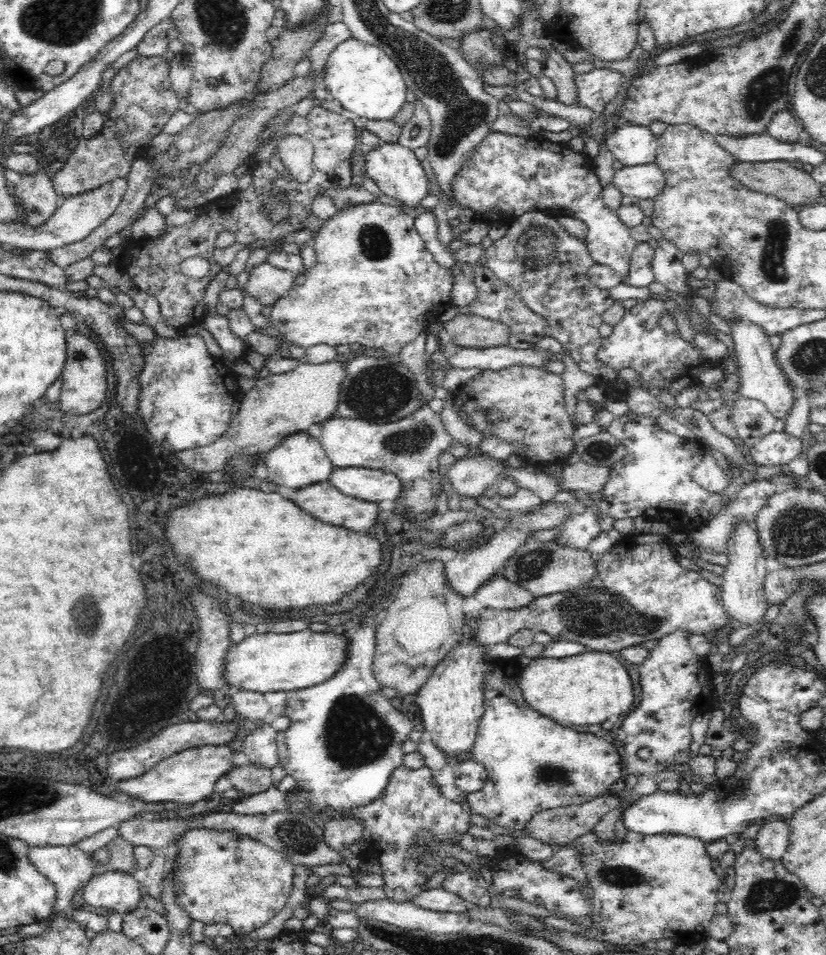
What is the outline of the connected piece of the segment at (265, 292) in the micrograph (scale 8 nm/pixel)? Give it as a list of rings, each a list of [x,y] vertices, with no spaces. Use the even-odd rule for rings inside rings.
[[[265,261],[249,272],[245,290],[247,294],[254,296],[262,306],[272,306],[292,288],[295,276],[295,273],[280,270]]]

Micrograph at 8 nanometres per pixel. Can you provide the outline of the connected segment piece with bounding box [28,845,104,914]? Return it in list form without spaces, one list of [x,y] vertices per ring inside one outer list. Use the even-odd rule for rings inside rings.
[[[76,845],[30,847],[28,860],[40,874],[46,876],[56,886],[58,896],[56,896],[56,904],[52,908],[52,914],[69,913],[72,910],[71,901],[76,890],[82,889],[82,884],[88,884],[92,877],[99,875],[104,870],[104,867],[98,865],[90,854],[85,854]]]

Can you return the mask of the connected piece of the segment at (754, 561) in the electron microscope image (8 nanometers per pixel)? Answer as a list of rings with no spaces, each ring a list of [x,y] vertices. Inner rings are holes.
[[[756,522],[741,523],[733,531],[733,534],[726,542],[726,552],[729,563],[722,570],[723,583],[722,600],[723,607],[727,615],[732,616],[734,620],[739,620],[744,625],[760,624],[764,620],[764,614],[768,610],[768,603],[764,597],[764,580],[766,572],[766,556],[762,545],[758,540],[758,531],[756,531]]]

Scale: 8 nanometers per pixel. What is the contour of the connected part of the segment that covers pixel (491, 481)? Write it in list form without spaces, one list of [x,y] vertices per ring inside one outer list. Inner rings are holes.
[[[477,453],[471,458],[466,456],[462,460],[456,460],[446,475],[457,494],[478,498],[486,492],[486,488],[495,486],[501,478],[502,469],[506,466],[504,461]]]

